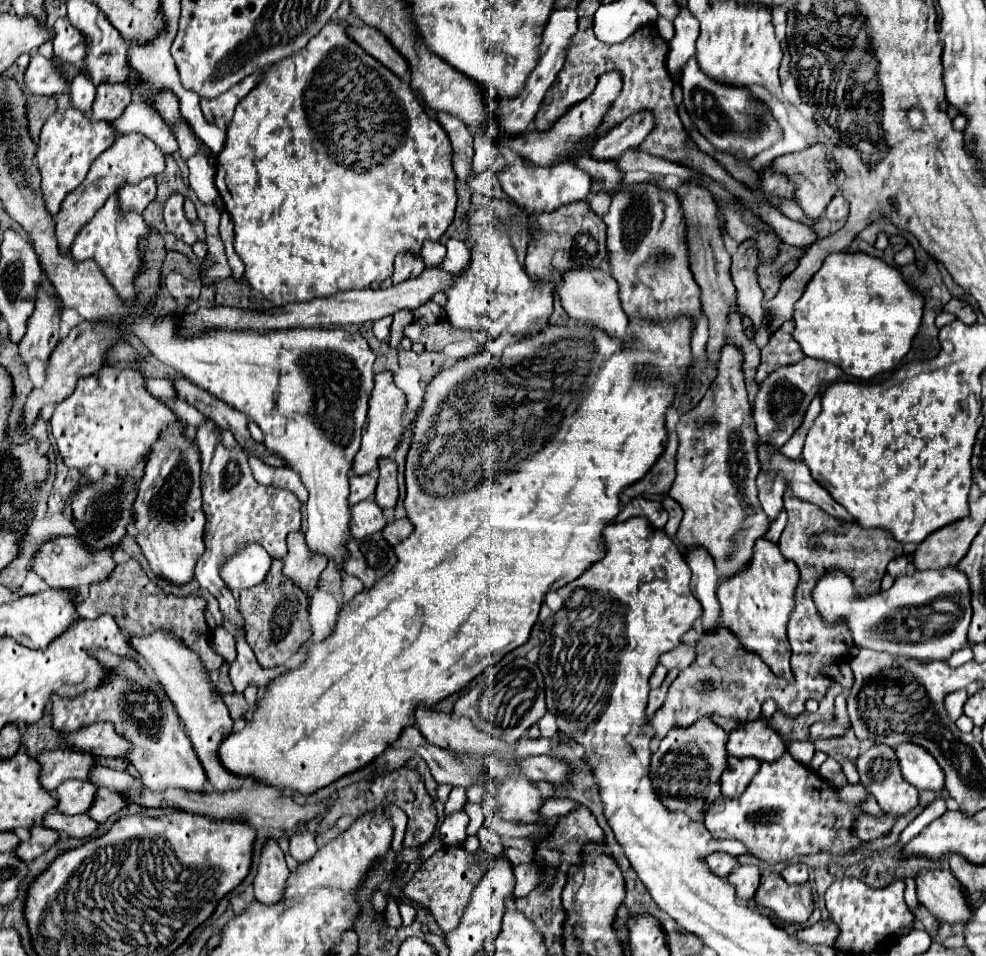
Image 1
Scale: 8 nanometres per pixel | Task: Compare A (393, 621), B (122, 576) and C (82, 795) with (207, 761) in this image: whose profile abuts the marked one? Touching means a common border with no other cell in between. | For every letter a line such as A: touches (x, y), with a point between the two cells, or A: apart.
A: touches (224, 767)
B: touches (180, 638)
C: apart

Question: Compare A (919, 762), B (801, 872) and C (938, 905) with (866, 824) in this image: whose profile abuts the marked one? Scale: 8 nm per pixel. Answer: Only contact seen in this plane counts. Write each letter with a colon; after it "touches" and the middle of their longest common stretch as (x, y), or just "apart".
A: apart
B: apart
C: apart

